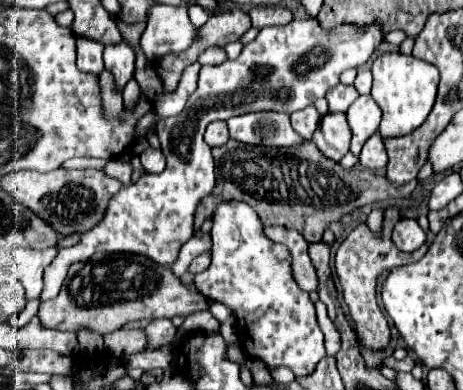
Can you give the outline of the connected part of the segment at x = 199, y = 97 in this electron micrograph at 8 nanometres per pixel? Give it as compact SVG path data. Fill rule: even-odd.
M292 19L286 25L260 29L258 37L242 49L238 59L202 67L198 89L190 95L184 111L178 117L158 119L156 123L160 149L166 155L166 169L156 175L144 173L136 183L122 187L120 193L108 201L104 221L84 233L74 247L60 249L52 265L44 271L44 291L40 299L56 297L68 267L86 261L96 251L140 253L160 265L174 263L180 245L194 235L194 213L198 203L212 193L216 183L214 159L204 141L206 125L254 111L290 115L314 105L316 99L338 85L338 77L344 69L364 65L382 41L384 29L378 21L360 27L340 25L336 29L324 29L316 19Z

